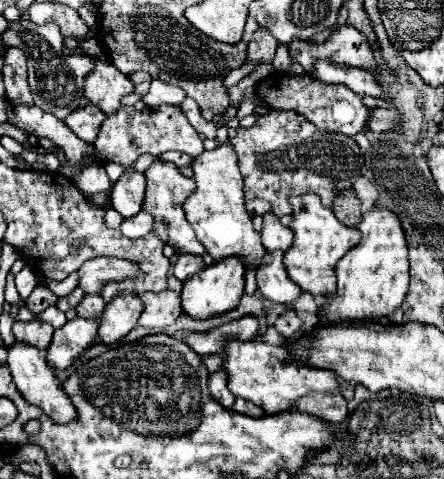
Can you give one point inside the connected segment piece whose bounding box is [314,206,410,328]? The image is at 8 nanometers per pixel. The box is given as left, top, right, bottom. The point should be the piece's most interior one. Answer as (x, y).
(373, 277)

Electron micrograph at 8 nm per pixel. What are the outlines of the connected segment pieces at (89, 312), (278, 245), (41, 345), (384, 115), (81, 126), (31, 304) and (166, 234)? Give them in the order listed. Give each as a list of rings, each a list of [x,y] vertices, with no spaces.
[[[86,294],[84,298],[82,298],[82,302],[78,304],[78,308],[76,308],[76,312],[78,312],[78,316],[82,316],[82,318],[100,318],[102,316],[102,312],[104,312],[104,300],[102,300],[102,296],[98,296],[98,294]]]
[[[266,212],[262,216],[262,244],[266,250],[284,250],[290,248],[294,240],[294,234],[290,232],[290,228],[282,226],[278,216],[274,212]]]
[[[14,322],[14,328],[12,328],[16,340],[20,342],[28,342],[32,346],[36,346],[38,350],[46,350],[50,340],[52,340],[52,332],[54,328],[50,324],[44,324],[44,322]]]
[[[372,108],[370,110],[370,120],[368,120],[368,128],[366,128],[366,134],[368,132],[384,132],[384,130],[390,130],[392,124],[398,122],[398,114],[392,110],[392,108]]]
[[[88,104],[82,108],[76,108],[74,112],[70,112],[70,116],[66,116],[66,120],[62,120],[80,140],[86,140],[88,144],[92,144],[98,136],[98,128],[102,124],[102,120],[106,118],[106,114],[102,114],[98,110],[98,106]]]
[[[36,286],[34,292],[28,296],[28,300],[24,304],[32,314],[40,314],[48,306],[54,306],[56,300],[58,300],[58,296],[54,296],[46,286]]]
[[[156,160],[150,164],[150,168],[144,172],[146,176],[146,200],[144,200],[144,210],[150,212],[152,216],[156,216],[156,222],[154,222],[154,232],[158,234],[158,238],[164,242],[164,244],[170,244],[170,246],[176,246],[180,252],[188,252],[188,254],[198,254],[202,256],[204,254],[204,248],[202,244],[198,242],[198,238],[194,236],[188,220],[186,220],[186,214],[184,214],[184,208],[182,208],[182,202],[194,192],[194,180],[192,178],[186,178],[178,172],[178,168],[172,164],[172,162],[164,162],[164,160]]]

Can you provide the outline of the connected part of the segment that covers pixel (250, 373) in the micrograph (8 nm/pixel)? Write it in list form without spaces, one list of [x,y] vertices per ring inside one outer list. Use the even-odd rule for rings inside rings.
[[[260,338],[248,342],[228,342],[222,352],[224,366],[228,374],[228,388],[236,398],[250,400],[258,404],[266,414],[286,412],[298,398],[310,392],[336,392],[338,378],[330,370],[312,368],[304,364],[286,364],[286,346],[270,346]]]

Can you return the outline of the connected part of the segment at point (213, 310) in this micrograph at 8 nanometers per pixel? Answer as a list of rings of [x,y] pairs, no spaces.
[[[218,260],[212,266],[204,266],[202,272],[190,276],[182,288],[182,308],[192,318],[210,318],[216,314],[224,314],[238,306],[244,294],[244,274],[242,260]]]

